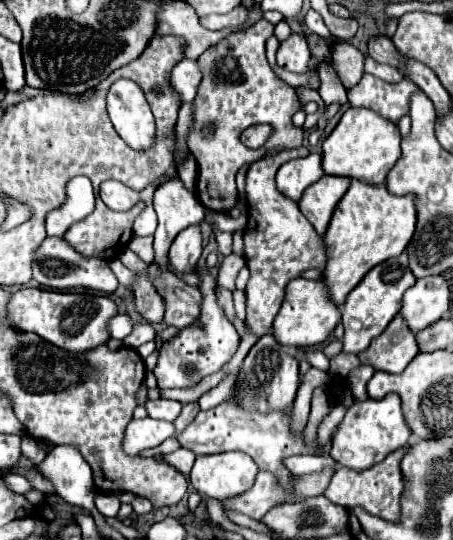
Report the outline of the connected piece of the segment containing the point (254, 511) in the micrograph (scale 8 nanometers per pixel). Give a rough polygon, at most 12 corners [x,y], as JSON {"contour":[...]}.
{"contour":[[259,472],[251,490],[223,508],[261,520],[287,500],[273,472]]}

